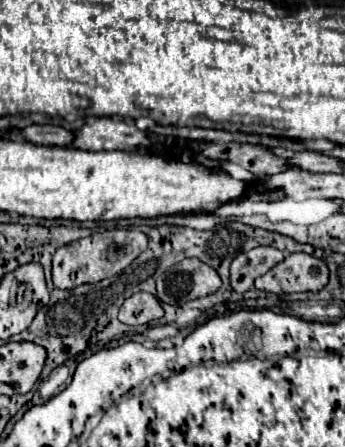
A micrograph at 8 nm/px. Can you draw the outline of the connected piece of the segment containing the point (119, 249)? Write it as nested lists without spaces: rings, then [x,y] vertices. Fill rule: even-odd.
[[[108,230],[96,232],[88,238],[80,238],[72,244],[66,244],[56,250],[52,256],[52,280],[56,288],[70,290],[82,284],[94,284],[106,276],[118,274],[122,268],[132,264],[132,258],[138,258],[148,247],[149,238],[140,230]]]

